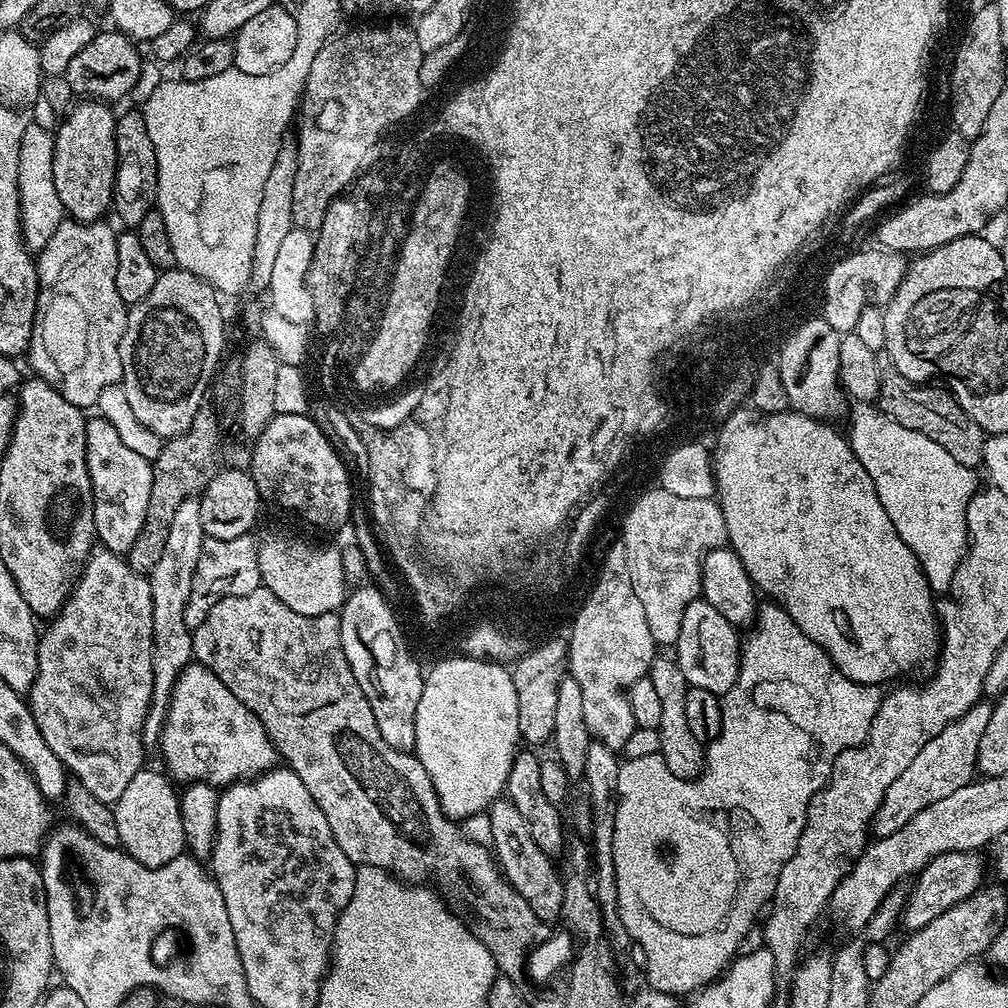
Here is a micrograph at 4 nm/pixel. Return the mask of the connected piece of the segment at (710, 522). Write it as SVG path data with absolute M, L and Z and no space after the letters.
M660 488L656 495L648 496L636 505L636 510L632 512L632 516L629 516L628 551L623 554L623 557L630 570L630 582L634 586L634 594L638 594L638 602L642 602L642 610L646 610L646 626L650 626L650 634L656 639L657 645L675 645L680 619L686 606L701 595L700 563L704 561L705 554L711 548L721 547L727 539L726 522L715 499L678 498L678 494L670 494L664 488Z

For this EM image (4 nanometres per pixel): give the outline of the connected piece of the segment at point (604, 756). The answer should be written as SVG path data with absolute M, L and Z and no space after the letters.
M599 742L588 745L586 762L582 783L588 787L588 800L592 803L592 862L594 865L594 887L596 901L599 904L600 913L604 916L617 915L619 913L616 867L614 866L614 818L616 817L616 783L618 782L618 770L621 761L616 760L617 753L613 749L605 748Z

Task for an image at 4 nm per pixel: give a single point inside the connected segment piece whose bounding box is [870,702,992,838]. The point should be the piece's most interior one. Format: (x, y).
(947, 762)

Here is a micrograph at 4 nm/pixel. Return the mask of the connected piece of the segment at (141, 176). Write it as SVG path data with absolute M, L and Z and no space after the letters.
M143 111L119 113L116 116L116 185L112 195L114 216L128 230L139 228L142 218L156 208L158 194L158 158L154 154L154 142L146 131Z

